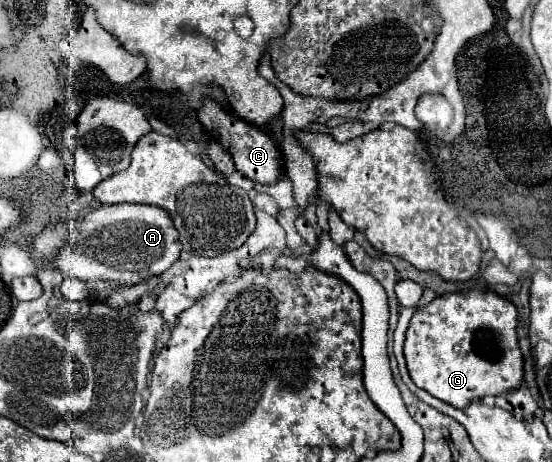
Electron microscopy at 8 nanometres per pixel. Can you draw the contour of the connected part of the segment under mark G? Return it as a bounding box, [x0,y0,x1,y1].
[405,289,523,409]

